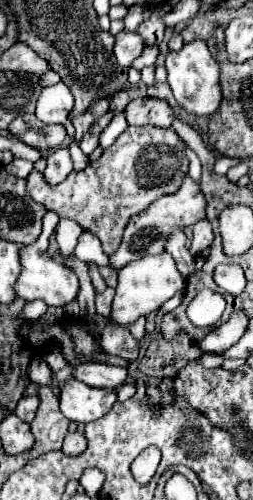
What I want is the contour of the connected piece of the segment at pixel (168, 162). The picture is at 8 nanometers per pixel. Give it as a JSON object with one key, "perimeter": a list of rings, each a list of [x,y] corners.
{"perimeter":[[[127,127],[95,163],[89,163],[79,173],[69,173],[65,181],[51,185],[43,173],[35,169],[25,181],[31,199],[55,211],[59,217],[77,221],[85,231],[93,231],[101,239],[105,253],[111,255],[121,243],[127,221],[161,195],[177,191],[187,171],[189,159],[185,155],[185,143],[173,129]]]}

